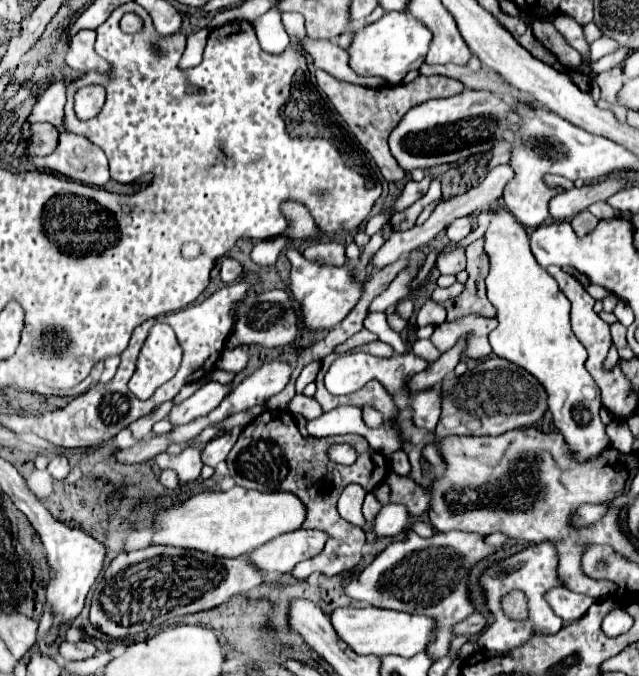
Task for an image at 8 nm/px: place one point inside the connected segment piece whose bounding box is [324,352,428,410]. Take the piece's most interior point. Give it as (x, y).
(348, 373)

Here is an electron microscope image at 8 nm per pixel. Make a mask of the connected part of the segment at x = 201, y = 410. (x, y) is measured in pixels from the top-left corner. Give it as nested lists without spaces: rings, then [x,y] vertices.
[[[206,382],[200,386],[198,392],[194,392],[188,400],[184,400],[180,406],[174,406],[170,412],[172,424],[188,424],[190,420],[208,414],[214,410],[224,396],[232,390],[232,384],[220,384],[220,382]]]

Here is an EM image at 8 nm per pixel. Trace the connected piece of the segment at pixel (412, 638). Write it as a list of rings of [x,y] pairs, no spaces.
[[[374,606],[366,608],[338,608],[332,612],[330,622],[338,636],[358,654],[398,654],[410,658],[428,648],[436,640],[436,620],[422,614],[404,614],[396,610],[382,610]]]

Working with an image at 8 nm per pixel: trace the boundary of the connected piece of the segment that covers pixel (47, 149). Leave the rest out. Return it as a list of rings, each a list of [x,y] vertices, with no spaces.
[[[34,122],[30,124],[30,140],[26,142],[26,152],[22,158],[30,160],[36,156],[46,156],[56,148],[56,128],[52,124],[44,124],[44,122]]]

